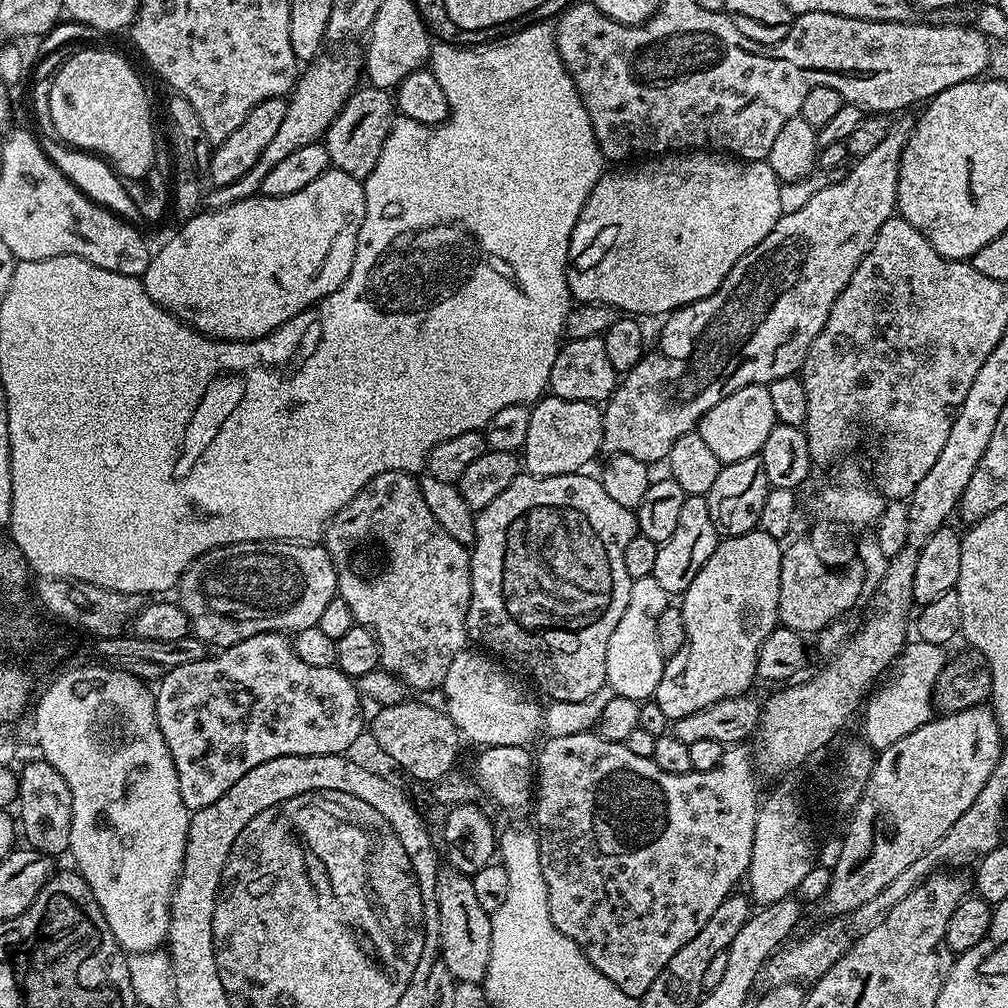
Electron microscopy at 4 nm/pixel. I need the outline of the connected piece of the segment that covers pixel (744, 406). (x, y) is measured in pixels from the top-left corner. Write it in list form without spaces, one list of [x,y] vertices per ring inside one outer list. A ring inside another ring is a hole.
[[[747,384],[742,390],[734,390],[730,398],[722,398],[700,419],[698,431],[706,446],[719,458],[721,465],[742,462],[742,458],[759,456],[762,446],[766,446],[766,437],[776,425],[774,402],[766,384]]]

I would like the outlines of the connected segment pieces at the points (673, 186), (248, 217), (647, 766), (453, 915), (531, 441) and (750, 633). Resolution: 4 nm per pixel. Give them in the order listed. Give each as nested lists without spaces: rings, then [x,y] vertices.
[[[685,150],[679,154],[664,154],[659,158],[648,158],[645,164],[640,164],[637,168],[624,168],[628,166],[620,166],[617,172],[612,170],[605,171],[604,175],[598,178],[598,182],[594,186],[594,190],[590,190],[590,198],[586,198],[586,206],[582,206],[582,214],[578,214],[578,222],[574,226],[574,230],[570,234],[570,246],[568,247],[568,289],[572,291],[573,301],[582,304],[605,304],[611,308],[615,308],[624,314],[631,314],[636,318],[645,318],[644,316],[660,316],[671,314],[677,308],[685,308],[688,304],[698,302],[702,298],[706,298],[710,294],[714,294],[714,290],[718,290],[718,286],[726,278],[726,274],[730,274],[730,270],[734,270],[734,266],[738,262],[738,258],[742,258],[754,246],[758,246],[758,242],[762,242],[762,238],[766,238],[766,234],[770,234],[770,230],[774,230],[774,226],[780,221],[782,206],[782,198],[780,197],[781,181],[774,174],[774,170],[768,165],[767,160],[741,160],[733,158],[727,154],[717,154],[712,150]]]
[[[329,167],[310,186],[302,186],[289,196],[265,196],[257,194],[234,202],[225,208],[214,208],[211,210],[200,210],[197,216],[192,216],[158,251],[153,255],[150,266],[145,270],[142,277],[146,294],[156,303],[161,304],[176,313],[176,317],[183,320],[185,324],[192,325],[196,331],[203,336],[211,336],[214,340],[257,340],[263,336],[269,336],[278,326],[290,322],[298,314],[320,303],[322,298],[334,294],[346,282],[350,274],[350,266],[354,262],[354,250],[358,246],[358,230],[364,224],[366,214],[366,198],[364,197],[364,185],[359,180],[350,178],[342,170]]]
[[[592,730],[575,732],[565,736],[548,736],[545,741],[545,744],[540,748],[540,753],[537,751],[534,756],[534,809],[536,808],[534,835],[540,841],[542,878],[546,878],[546,898],[550,906],[550,918],[554,922],[554,926],[558,926],[558,930],[562,930],[562,934],[566,934],[566,938],[573,940],[582,950],[582,954],[586,954],[586,958],[590,958],[592,965],[602,974],[606,974],[606,978],[610,978],[610,982],[614,982],[614,986],[618,986],[618,990],[639,998],[646,994],[646,990],[650,990],[650,986],[654,983],[654,978],[658,978],[662,966],[666,966],[666,962],[670,962],[670,958],[674,958],[674,954],[678,954],[678,950],[682,950],[682,946],[686,946],[686,942],[690,942],[690,938],[694,938],[694,934],[698,934],[698,930],[702,930],[702,926],[706,926],[706,922],[710,922],[710,917],[714,915],[714,910],[718,910],[718,906],[722,906],[725,898],[737,891],[736,883],[739,880],[741,883],[747,877],[748,867],[750,866],[750,854],[754,850],[754,826],[756,825],[756,814],[758,811],[758,796],[756,800],[757,773],[754,771],[753,753],[747,743],[741,742],[735,746],[725,747],[722,758],[718,762],[718,766],[714,766],[714,770],[691,771],[686,774],[666,774],[666,770],[661,770],[652,761],[652,758],[641,758],[638,754],[632,753],[624,743],[610,742]]]
[[[447,866],[441,867],[436,874],[436,905],[440,923],[439,959],[444,960],[446,969],[461,985],[483,985],[484,975],[490,966],[492,917],[489,912],[482,910],[474,895],[472,877]]]
[[[551,394],[531,405],[530,427],[522,449],[522,468],[530,476],[571,476],[579,473],[596,455],[601,455],[604,443],[604,413],[590,402],[574,402]]]
[[[759,530],[747,532],[741,536],[730,536],[721,539],[717,543],[714,554],[710,554],[710,558],[706,558],[706,566],[702,566],[702,570],[698,570],[698,574],[694,574],[694,582],[690,582],[690,586],[682,594],[682,600],[684,600],[682,611],[686,622],[686,642],[682,646],[682,650],[678,650],[678,654],[667,657],[664,673],[662,674],[662,682],[658,682],[658,690],[654,697],[654,701],[661,707],[662,713],[668,717],[669,721],[686,718],[686,714],[694,714],[694,710],[706,710],[706,706],[714,706],[731,696],[745,695],[751,689],[748,687],[751,686],[752,680],[755,681],[757,679],[758,650],[762,650],[762,642],[766,642],[769,634],[778,627],[780,618],[778,614],[778,582],[780,581],[781,551],[781,541],[770,538],[770,534]]]

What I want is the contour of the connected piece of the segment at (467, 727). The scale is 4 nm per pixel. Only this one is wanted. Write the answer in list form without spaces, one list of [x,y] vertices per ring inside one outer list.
[[[475,651],[460,652],[450,662],[450,670],[446,670],[442,693],[449,718],[465,741],[473,740],[484,748],[531,745],[536,731],[542,728],[542,704],[524,693],[523,686],[507,672],[509,669],[503,663],[483,651]]]

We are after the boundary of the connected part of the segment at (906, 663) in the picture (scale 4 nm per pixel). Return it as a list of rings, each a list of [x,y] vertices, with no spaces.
[[[917,639],[915,642],[909,643],[904,651],[898,657],[898,663],[895,665],[896,673],[892,676],[889,684],[884,684],[880,689],[877,687],[863,705],[862,716],[864,712],[864,736],[863,743],[867,744],[873,750],[883,750],[894,746],[894,742],[899,742],[901,738],[906,738],[906,734],[914,734],[914,730],[918,730],[918,726],[922,726],[928,720],[933,719],[933,692],[935,690],[935,680],[942,673],[950,656],[945,645],[931,644],[930,642],[922,642]]]

